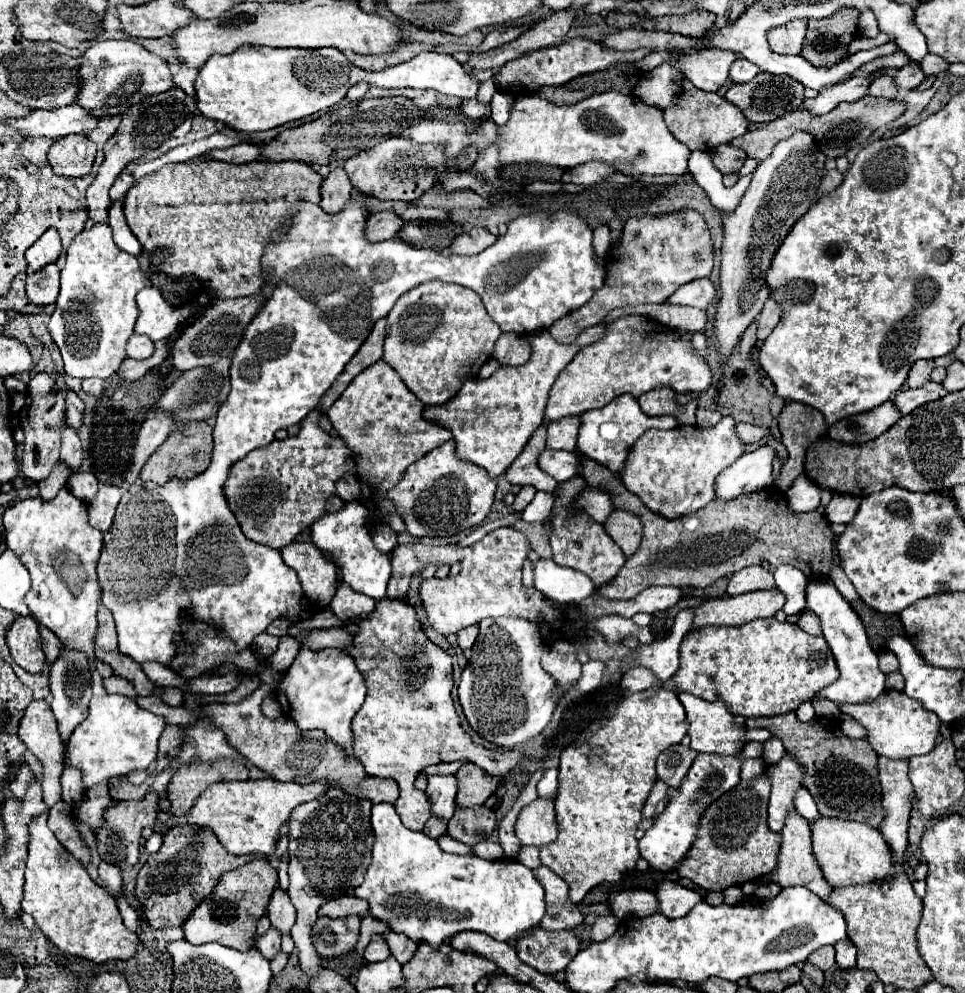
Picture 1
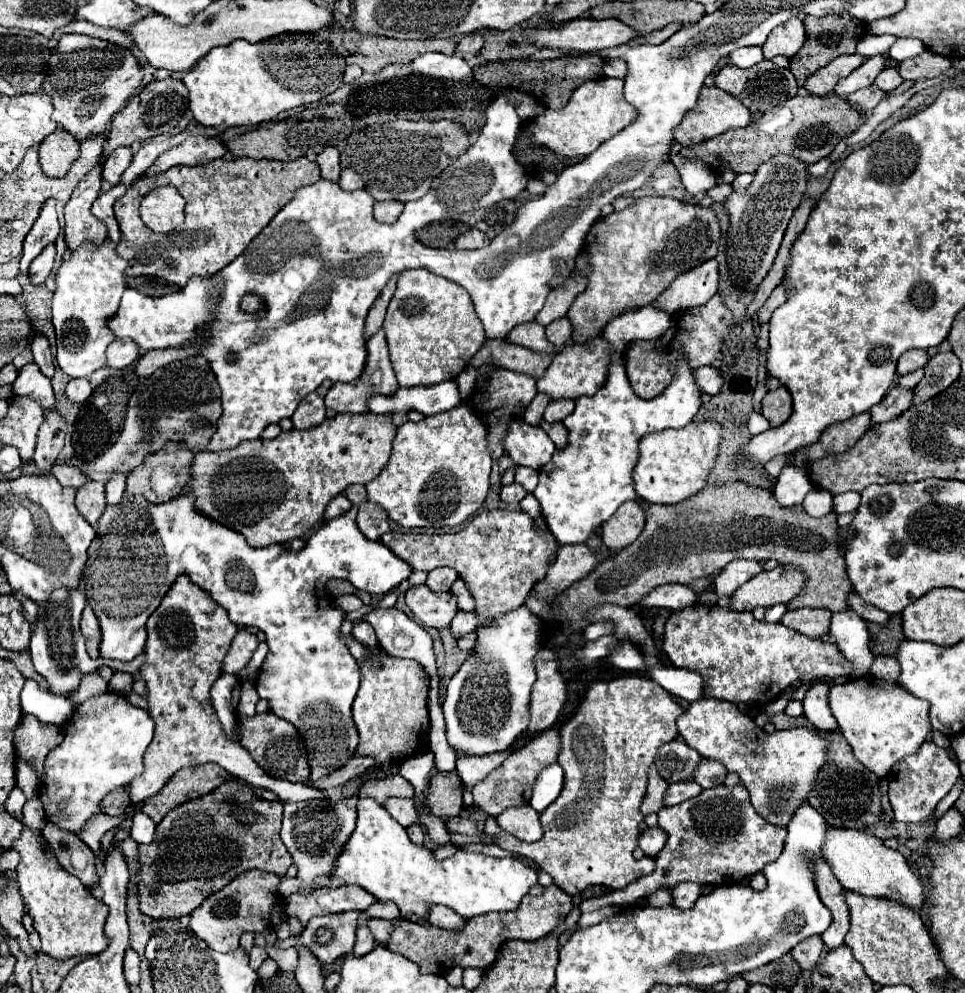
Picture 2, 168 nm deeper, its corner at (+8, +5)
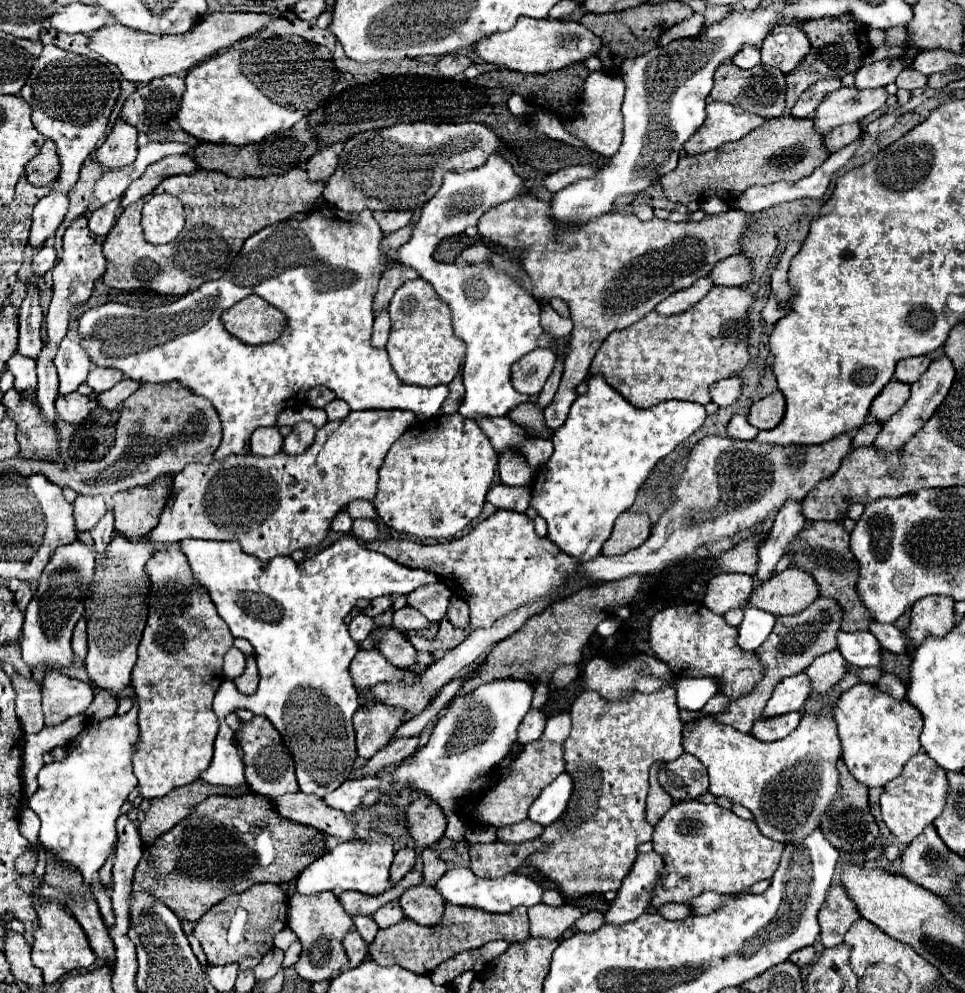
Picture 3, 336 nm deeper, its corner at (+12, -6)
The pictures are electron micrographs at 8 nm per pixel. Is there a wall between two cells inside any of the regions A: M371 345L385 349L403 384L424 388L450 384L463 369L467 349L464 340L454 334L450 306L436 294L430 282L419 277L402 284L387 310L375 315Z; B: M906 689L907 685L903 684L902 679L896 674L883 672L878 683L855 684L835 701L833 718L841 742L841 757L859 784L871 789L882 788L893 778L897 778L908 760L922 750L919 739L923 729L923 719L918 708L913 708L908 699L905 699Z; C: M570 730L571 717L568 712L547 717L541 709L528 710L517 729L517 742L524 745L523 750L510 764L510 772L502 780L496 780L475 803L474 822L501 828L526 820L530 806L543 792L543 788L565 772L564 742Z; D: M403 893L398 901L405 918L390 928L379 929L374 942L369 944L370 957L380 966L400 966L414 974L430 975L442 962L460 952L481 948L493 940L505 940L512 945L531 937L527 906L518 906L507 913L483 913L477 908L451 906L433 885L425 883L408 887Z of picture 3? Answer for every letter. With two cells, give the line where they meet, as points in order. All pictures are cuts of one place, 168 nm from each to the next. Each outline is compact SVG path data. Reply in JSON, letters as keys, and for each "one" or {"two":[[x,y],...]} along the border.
{"A":{"two":[[387,310],[390,327],[385,348]]},"B":{"two":[[874,685],[891,697],[904,699]]},"C":{"two":[[547,717],[541,734],[534,741],[524,745]]},"D":{"two":[[445,903],[441,920],[430,927],[405,917]]}}

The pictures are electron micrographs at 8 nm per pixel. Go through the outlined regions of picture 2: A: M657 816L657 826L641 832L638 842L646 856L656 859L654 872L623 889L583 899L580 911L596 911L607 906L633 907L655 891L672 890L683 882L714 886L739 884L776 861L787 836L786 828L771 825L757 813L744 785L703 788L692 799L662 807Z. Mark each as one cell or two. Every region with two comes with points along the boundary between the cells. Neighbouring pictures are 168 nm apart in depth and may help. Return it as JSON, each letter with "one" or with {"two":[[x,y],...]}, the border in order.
{"A":{"two":[[656,826],[666,835],[666,840],[655,857]]}}

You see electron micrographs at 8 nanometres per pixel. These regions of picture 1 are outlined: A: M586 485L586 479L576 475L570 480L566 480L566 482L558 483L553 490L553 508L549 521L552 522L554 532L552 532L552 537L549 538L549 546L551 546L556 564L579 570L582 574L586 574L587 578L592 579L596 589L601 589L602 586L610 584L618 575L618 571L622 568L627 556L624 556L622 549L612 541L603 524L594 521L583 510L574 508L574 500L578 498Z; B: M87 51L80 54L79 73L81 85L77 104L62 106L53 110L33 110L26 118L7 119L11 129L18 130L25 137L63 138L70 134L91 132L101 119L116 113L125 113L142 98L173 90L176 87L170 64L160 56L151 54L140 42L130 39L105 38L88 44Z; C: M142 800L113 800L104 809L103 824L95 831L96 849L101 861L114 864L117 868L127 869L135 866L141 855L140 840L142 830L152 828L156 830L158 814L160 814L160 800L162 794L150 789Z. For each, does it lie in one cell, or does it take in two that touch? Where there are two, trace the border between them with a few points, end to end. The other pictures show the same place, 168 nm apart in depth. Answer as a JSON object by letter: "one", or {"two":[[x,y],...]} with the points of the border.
{"A":"one","B":{"two":[[77,103],[93,116],[101,118]]},"C":"one"}

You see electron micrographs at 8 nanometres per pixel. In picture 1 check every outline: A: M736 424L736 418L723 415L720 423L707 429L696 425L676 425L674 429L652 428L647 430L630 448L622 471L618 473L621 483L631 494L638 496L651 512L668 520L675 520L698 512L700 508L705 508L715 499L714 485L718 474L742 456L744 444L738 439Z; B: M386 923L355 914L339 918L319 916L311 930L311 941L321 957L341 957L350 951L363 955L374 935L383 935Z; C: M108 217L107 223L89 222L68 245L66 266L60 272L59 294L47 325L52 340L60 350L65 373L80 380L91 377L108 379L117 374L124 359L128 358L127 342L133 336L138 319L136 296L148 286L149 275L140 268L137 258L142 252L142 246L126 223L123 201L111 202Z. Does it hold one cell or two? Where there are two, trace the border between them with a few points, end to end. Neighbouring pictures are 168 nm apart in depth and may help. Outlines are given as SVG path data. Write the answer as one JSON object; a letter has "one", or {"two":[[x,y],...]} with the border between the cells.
{"A":"one","B":{"two":[[361,917],[358,938],[354,946],[355,950]]},"C":{"two":[[106,223],[109,225],[113,242],[119,248],[136,257]]}}

